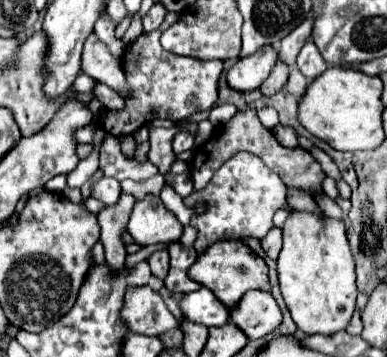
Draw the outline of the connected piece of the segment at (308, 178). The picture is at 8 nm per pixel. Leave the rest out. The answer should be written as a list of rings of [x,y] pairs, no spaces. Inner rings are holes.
[[[248,108],[248,110],[242,110],[242,112],[236,112],[202,148],[198,148],[198,152],[194,154],[192,158],[192,180],[194,180],[194,190],[202,190],[210,178],[214,176],[214,172],[228,160],[232,158],[234,154],[238,152],[250,152],[250,154],[256,154],[258,158],[262,158],[262,162],[274,170],[276,174],[280,174],[282,182],[286,186],[294,186],[294,188],[304,188],[306,192],[322,192],[322,180],[324,180],[324,172],[322,168],[318,166],[318,162],[310,156],[310,152],[302,150],[302,148],[284,148],[270,130],[266,130],[258,116],[256,116],[256,110]]]

